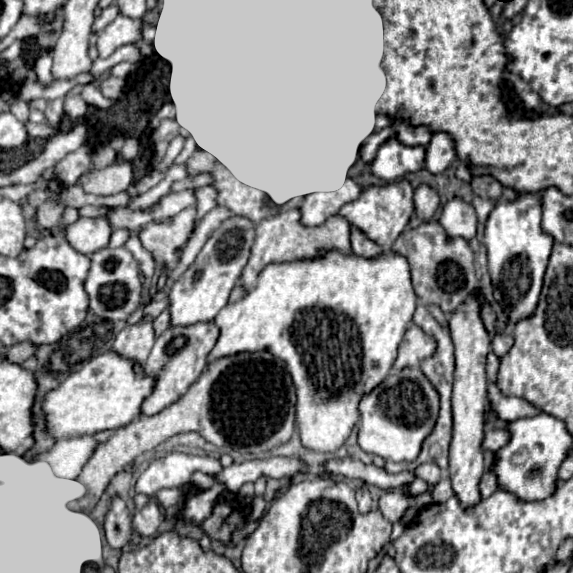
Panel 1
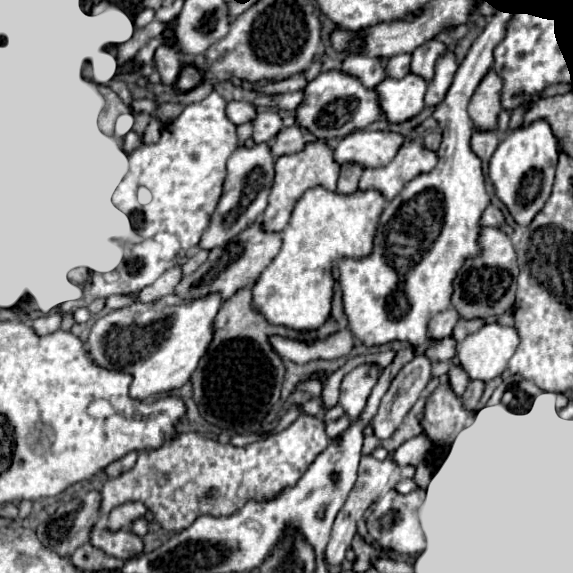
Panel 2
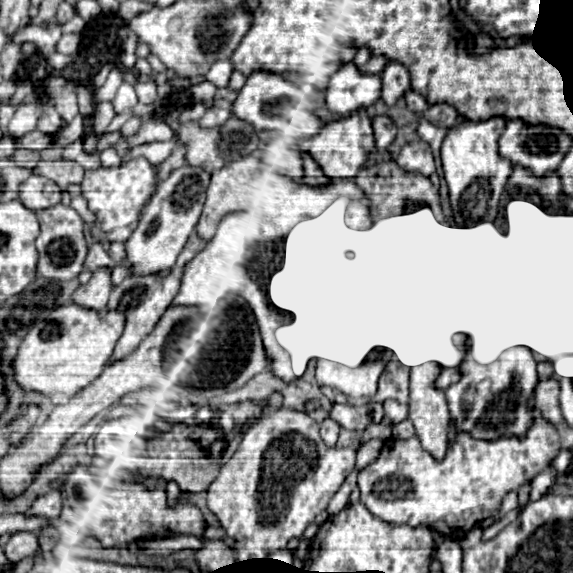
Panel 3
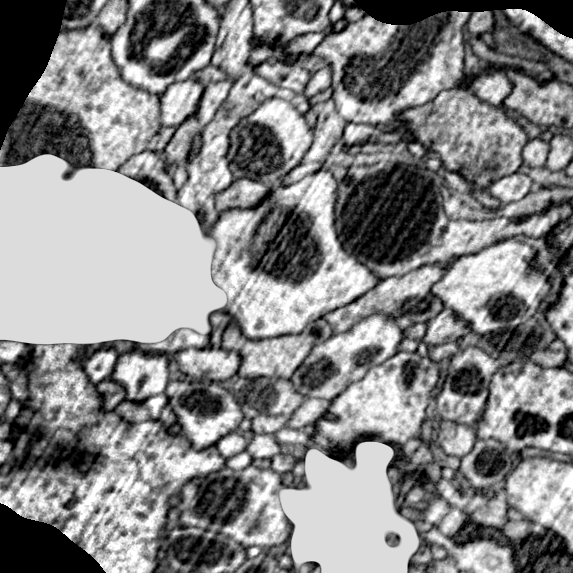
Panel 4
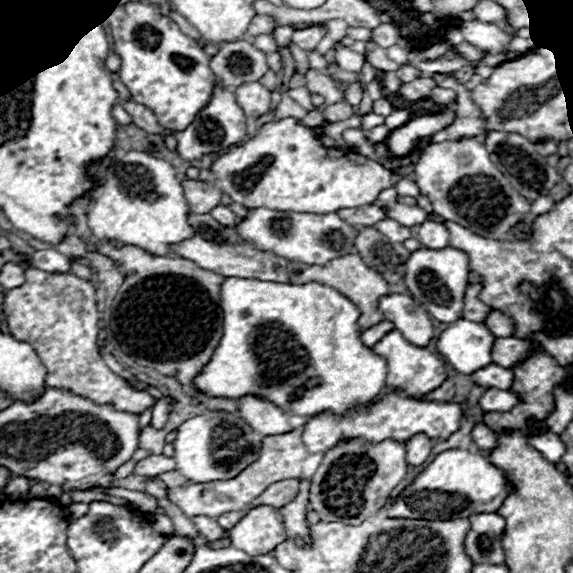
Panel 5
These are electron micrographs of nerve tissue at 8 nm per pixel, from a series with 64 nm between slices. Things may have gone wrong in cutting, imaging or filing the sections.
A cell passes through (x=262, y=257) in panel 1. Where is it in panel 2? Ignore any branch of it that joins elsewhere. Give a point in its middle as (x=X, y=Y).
(x=295, y=175)

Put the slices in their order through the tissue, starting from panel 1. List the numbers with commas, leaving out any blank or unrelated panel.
1, 3, 4, 5, 2

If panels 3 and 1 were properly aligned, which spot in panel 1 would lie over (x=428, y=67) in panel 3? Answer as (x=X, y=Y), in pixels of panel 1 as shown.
(x=475, y=133)

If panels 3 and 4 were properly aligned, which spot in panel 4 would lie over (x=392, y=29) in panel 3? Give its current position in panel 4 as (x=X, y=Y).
(x=81, y=406)

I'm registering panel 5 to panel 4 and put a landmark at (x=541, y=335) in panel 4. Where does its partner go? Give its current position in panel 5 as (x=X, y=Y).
(x=121, y=129)

